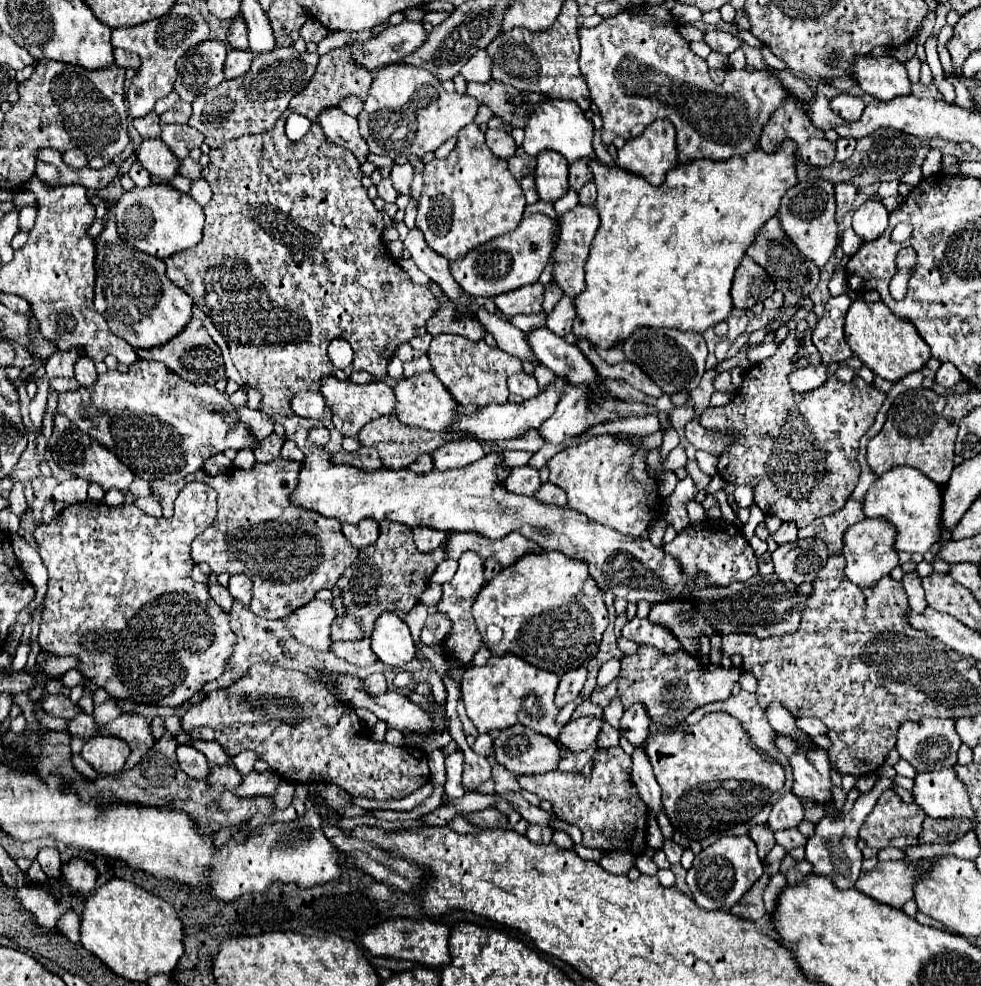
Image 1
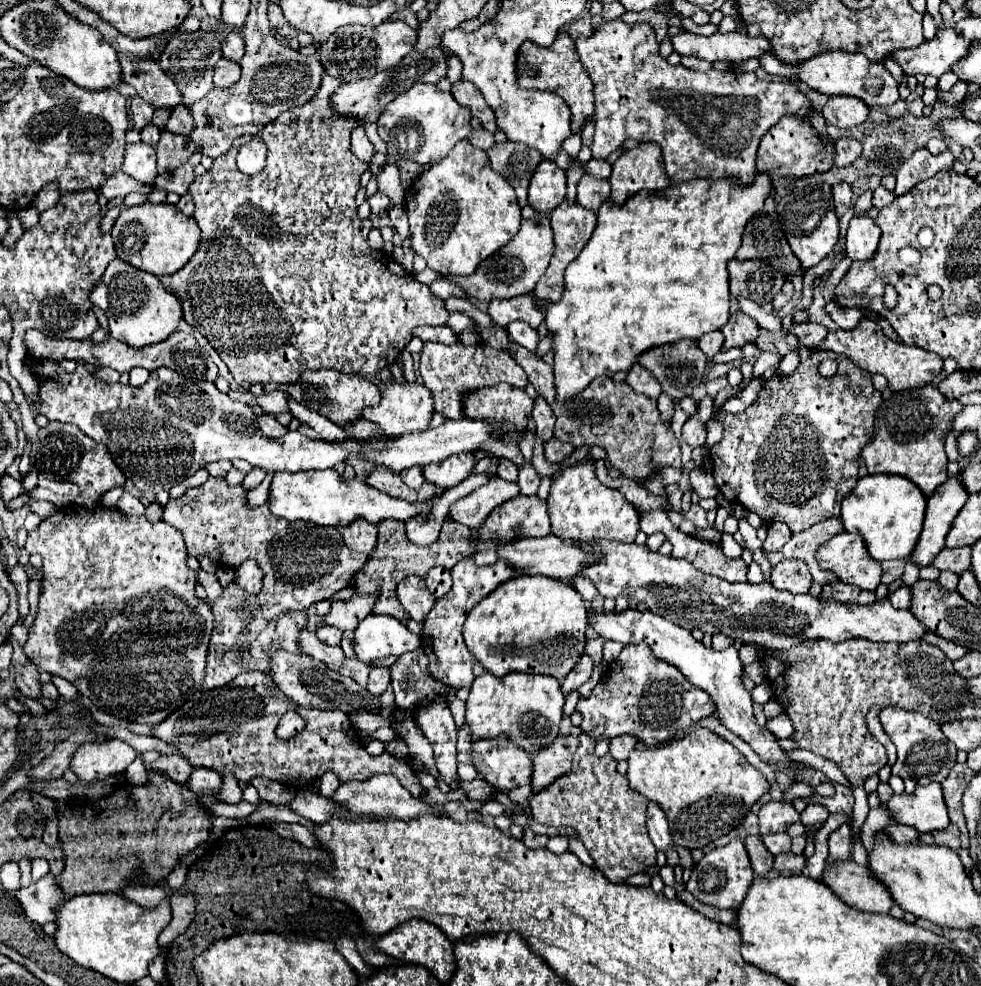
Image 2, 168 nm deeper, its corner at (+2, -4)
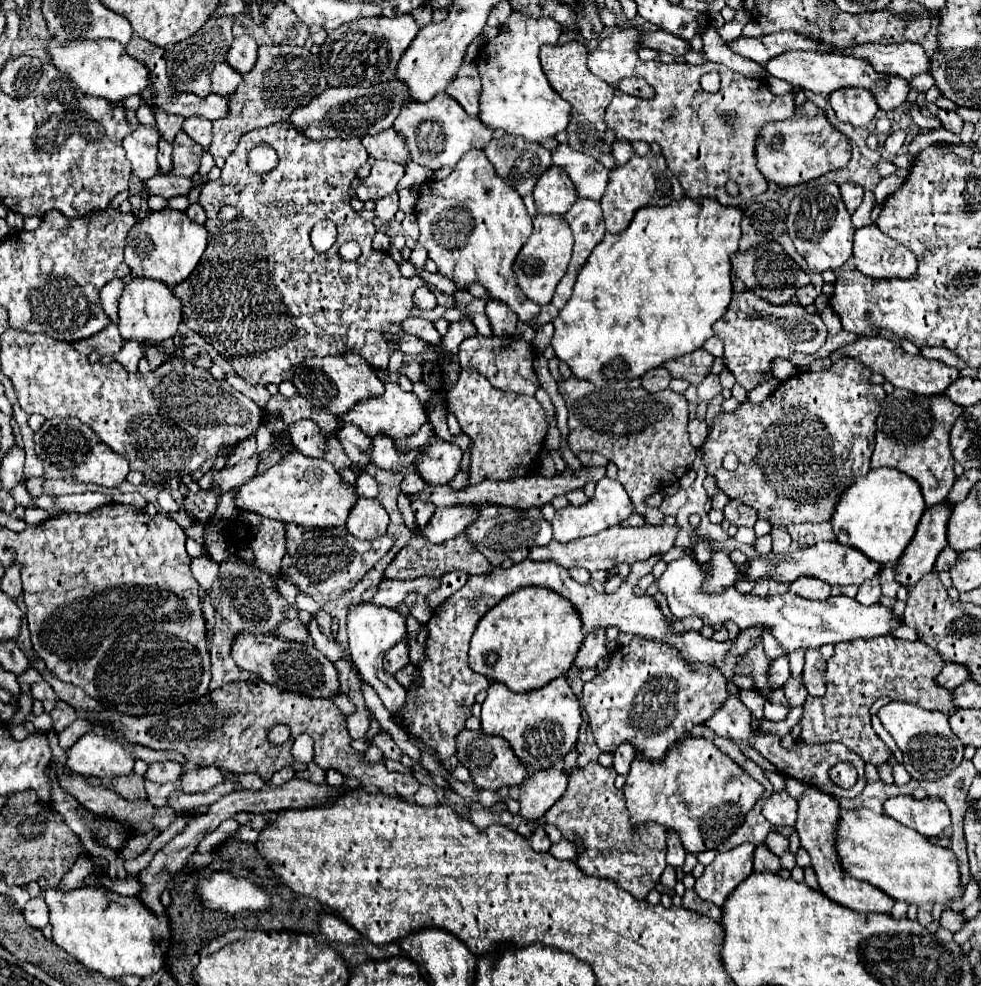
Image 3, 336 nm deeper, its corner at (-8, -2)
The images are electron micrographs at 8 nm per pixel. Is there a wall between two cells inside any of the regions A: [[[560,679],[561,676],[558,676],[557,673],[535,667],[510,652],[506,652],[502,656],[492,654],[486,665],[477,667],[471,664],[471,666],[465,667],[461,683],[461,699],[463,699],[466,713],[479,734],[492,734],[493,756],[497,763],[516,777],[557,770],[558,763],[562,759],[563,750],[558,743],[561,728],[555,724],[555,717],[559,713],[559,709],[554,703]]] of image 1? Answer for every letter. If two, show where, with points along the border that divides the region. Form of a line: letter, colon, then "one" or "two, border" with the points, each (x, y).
A: two, border (491, 733), (495, 729), (502, 729), (518, 723), (547, 734), (557, 741)

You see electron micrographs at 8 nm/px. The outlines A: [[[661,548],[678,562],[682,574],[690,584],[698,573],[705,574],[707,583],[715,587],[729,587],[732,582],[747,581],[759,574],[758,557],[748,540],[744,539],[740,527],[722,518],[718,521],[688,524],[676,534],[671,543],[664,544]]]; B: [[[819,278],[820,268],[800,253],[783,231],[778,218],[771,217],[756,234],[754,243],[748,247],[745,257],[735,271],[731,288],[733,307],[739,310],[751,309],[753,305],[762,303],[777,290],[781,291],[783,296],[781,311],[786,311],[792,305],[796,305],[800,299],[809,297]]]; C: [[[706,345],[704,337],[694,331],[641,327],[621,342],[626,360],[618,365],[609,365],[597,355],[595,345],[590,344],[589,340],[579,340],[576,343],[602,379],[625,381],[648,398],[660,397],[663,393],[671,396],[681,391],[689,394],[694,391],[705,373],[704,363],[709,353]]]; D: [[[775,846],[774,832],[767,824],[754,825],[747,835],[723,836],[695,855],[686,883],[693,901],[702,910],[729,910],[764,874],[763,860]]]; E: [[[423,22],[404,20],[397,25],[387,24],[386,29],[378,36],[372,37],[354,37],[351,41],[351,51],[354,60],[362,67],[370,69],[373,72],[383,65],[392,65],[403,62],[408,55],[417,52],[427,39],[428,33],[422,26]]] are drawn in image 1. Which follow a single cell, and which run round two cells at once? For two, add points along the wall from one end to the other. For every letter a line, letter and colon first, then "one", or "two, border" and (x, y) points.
A: one
B: two, border (745, 256), (749, 256), (764, 269), (775, 289)
C: two, border (626, 360), (639, 366), (663, 392)
D: two, border (748, 833), (756, 848), (756, 854), (762, 860)
E: one

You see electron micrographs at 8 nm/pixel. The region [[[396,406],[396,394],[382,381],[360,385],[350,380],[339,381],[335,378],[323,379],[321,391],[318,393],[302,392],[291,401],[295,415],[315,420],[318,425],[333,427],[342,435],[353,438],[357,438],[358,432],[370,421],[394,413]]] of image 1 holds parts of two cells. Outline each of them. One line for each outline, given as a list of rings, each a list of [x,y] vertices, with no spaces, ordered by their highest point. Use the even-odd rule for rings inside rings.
[[[335,378],[323,379],[321,391],[332,412],[332,427],[347,437],[357,438],[358,432],[370,421],[394,413],[397,406],[396,394],[386,383],[372,381],[371,383],[355,384],[350,380],[339,381]]]
[[[302,392],[295,395],[291,407],[295,415],[315,420],[318,425],[332,427],[332,412],[322,393]]]

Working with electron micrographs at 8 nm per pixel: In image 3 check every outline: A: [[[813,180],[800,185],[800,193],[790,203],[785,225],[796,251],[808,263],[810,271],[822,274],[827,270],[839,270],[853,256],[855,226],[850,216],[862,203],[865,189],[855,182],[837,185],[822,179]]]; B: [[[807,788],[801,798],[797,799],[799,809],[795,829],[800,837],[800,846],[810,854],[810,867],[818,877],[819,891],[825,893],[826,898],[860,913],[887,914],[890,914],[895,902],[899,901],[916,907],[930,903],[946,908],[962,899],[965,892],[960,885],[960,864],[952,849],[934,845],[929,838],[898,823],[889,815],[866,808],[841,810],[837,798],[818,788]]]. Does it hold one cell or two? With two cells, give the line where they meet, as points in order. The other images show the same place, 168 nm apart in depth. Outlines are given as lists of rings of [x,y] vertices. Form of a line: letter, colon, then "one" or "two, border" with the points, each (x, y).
A: two, border (839, 185), (839, 193), (843, 204), (851, 213)
B: two, border (841, 810), (835, 830), (835, 847), (840, 866), (855, 879), (880, 888), (895, 901)

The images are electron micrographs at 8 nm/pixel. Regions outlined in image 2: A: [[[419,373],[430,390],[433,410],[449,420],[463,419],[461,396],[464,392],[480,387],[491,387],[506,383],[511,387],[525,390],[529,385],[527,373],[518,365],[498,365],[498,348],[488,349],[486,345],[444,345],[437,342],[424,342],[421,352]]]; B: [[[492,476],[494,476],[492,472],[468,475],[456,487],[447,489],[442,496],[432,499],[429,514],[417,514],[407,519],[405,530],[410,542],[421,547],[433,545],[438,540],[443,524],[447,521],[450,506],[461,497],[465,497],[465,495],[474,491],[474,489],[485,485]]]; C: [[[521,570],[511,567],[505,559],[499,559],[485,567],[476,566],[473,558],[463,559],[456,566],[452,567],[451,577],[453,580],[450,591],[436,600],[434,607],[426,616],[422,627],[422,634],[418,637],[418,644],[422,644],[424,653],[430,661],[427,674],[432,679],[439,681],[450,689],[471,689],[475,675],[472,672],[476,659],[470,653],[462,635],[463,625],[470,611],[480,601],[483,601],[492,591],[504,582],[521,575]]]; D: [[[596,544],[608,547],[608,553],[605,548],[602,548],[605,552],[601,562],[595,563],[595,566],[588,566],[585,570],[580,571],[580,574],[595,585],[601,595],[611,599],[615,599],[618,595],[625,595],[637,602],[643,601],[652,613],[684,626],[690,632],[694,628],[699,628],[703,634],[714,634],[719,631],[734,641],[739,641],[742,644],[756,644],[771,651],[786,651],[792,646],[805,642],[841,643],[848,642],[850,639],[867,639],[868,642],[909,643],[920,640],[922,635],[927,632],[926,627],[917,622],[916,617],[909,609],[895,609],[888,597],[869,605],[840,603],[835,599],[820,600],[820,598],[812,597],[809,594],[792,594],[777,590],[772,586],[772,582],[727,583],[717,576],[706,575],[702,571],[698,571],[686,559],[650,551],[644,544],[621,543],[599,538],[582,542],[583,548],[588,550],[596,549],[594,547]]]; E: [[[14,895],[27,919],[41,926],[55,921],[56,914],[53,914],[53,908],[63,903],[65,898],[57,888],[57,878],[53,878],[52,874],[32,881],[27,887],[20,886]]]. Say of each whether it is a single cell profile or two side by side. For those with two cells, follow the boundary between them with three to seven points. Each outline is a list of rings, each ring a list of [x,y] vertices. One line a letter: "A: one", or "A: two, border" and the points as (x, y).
A: one
B: one
C: one
D: one
E: one

